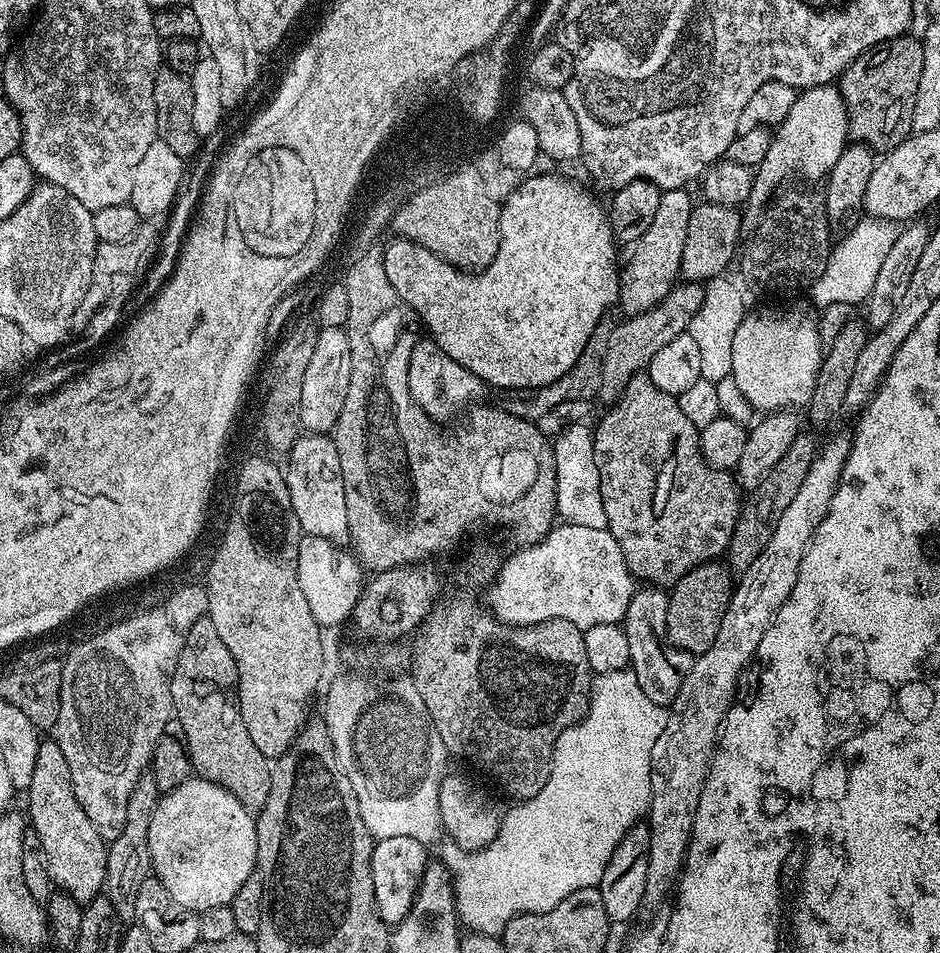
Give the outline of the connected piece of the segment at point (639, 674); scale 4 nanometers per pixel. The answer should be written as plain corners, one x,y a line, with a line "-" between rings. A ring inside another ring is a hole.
640,586
633,591
630,606
626,610
622,627
626,642
630,645
630,671
638,678
642,694
650,702
661,706
671,706
682,690
686,674
690,674
693,657
686,650
676,648
668,641
666,630
666,610
668,609
668,592
655,586

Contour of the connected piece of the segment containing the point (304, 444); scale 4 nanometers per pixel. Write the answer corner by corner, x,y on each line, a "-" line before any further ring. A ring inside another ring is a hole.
302,434
294,442
294,446
286,453
288,465
283,465
286,490
290,490
290,506
294,506
294,514
300,523
300,531
306,536
326,538
333,542
347,541
348,523
346,522
346,490
342,486
342,462
338,462
336,441
328,434

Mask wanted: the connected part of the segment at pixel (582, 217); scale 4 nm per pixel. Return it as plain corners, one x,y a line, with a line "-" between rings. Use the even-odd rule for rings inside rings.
557,174
551,175
529,175
520,185
516,192
520,196
536,196
536,209
524,204
521,208
512,208
500,217
500,245
494,262
490,262
479,270
465,270
455,268
451,262
444,260
441,256
434,255
426,246
422,246
413,240
406,240
406,254
404,254
404,274
406,284
402,286
402,302
406,302
409,308
416,313
419,323
428,327
427,335
434,343
444,351
447,356
454,358
458,366
470,370
485,385
493,384
496,388
528,388
527,390
540,389
557,382
571,367
578,362
579,355
586,349
586,342
594,334
596,324
605,319
604,311
620,299
622,287
622,272
616,268
616,251
618,245
612,237
612,223
608,220
605,205
599,204
587,191
583,184
576,184

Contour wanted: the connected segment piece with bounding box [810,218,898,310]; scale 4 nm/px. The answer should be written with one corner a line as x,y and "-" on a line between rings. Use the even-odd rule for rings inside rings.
861,218
855,228
843,237
844,240
835,245
826,262
826,270
822,270
822,278
812,283
810,295
817,304
817,309
823,310
835,304
863,305
868,299
870,290
874,290
874,282
878,279
878,270
894,246
898,228
893,221

